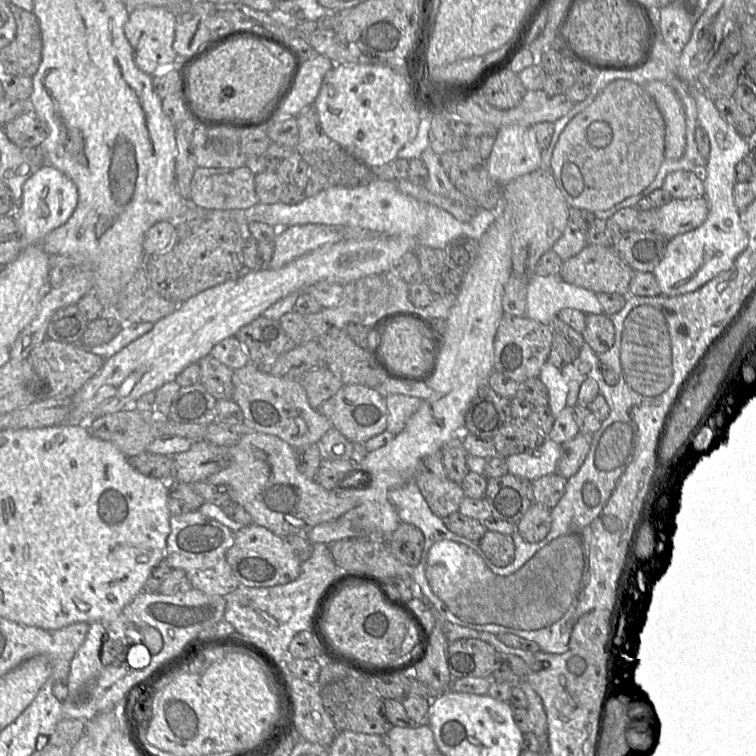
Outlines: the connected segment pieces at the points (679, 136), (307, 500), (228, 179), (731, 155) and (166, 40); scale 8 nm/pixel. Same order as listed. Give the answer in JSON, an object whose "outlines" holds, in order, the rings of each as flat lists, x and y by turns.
{"outlines":[[[658,80,647,82,642,87,654,99,665,122,665,159,681,158,686,147,686,119,677,94]],[[251,431,229,446,230,463,207,481,222,487,251,515,253,523,277,536,305,535,314,526,338,519,357,506,357,501,337,496,315,479,302,474,296,464,294,448,273,434]],[[246,165,236,169,197,166,190,201,204,209,248,209,259,203,254,179,255,174]],[[697,82,689,85,690,95,696,104,698,125,705,130,710,143,706,178,703,180,708,214,704,223,698,228,667,240,664,256,653,271,661,294,666,296,681,295,701,288,711,279,731,268,736,257,748,245,748,236,741,226,739,211,733,197,736,183,734,169,747,154,747,139,739,135,720,116,714,100,697,86]],[[141,7,130,11,124,33,131,45,134,62,144,73,153,76,177,65,179,58,173,50,175,20,176,15,164,7]]]}

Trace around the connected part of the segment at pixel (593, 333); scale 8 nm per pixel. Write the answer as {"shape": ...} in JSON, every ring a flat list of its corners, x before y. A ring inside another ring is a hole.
{"shape":[[586,314,582,336,597,355,607,352,615,343,615,327,610,316]]}

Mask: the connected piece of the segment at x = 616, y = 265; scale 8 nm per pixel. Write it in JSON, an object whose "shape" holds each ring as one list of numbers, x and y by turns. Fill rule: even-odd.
{"shape":[[587,244,578,254,562,262,559,276,565,282,594,293,629,294,634,270,625,263,612,247]]}

